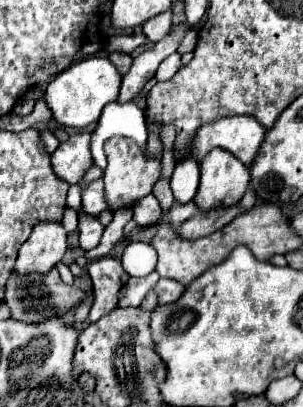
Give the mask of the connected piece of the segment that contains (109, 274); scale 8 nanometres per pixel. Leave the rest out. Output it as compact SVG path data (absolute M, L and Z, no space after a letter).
M105 256L95 260L89 268L89 276L93 280L93 306L89 310L89 322L97 322L109 310L115 308L117 294L121 286L129 280L129 274L121 268L121 262L113 256Z

